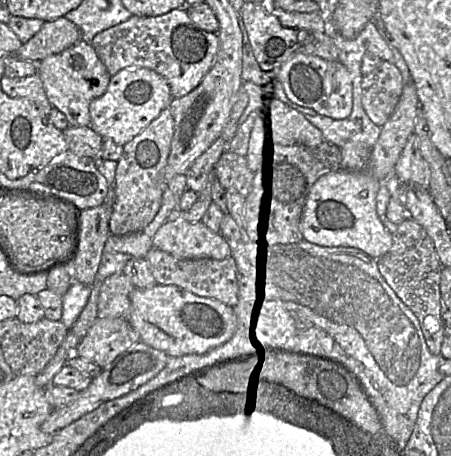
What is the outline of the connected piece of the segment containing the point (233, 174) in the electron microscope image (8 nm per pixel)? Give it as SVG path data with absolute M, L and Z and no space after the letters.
M224 151L214 168L215 179L226 191L235 191L246 197L254 182L254 173L247 166L246 158L231 151Z

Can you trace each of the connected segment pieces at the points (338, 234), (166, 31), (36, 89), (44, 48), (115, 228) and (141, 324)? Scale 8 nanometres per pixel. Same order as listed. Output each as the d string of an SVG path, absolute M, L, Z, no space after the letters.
M411 80L410 84L404 85L394 112L381 127L367 168L360 172L340 170L324 175L310 188L299 222L299 230L305 241L318 246L358 248L376 260L391 249L393 235L377 214L376 197L381 185L394 175L395 165L409 137L414 133L419 114L419 99Z
M184 7L171 10L161 16L132 15L127 21L96 34L91 45L110 76L125 68L148 68L167 80L173 98L180 98L195 89L210 70L218 50L219 40L216 33L207 32L195 25Z
M38 73L21 78L10 78L4 75L1 79L1 88L12 98L25 98L33 102L47 116L53 108Z
M65 17L44 22L40 30L14 54L23 61L40 63L81 40L80 29Z
M167 107L142 132L122 147L113 184L115 201L109 220L110 234L126 235L143 229L154 219L167 188L163 170L171 149L174 119Z
M173 285L134 288L130 293L126 319L138 333L140 341L163 351L168 357L204 354L228 341L236 329L233 307Z

